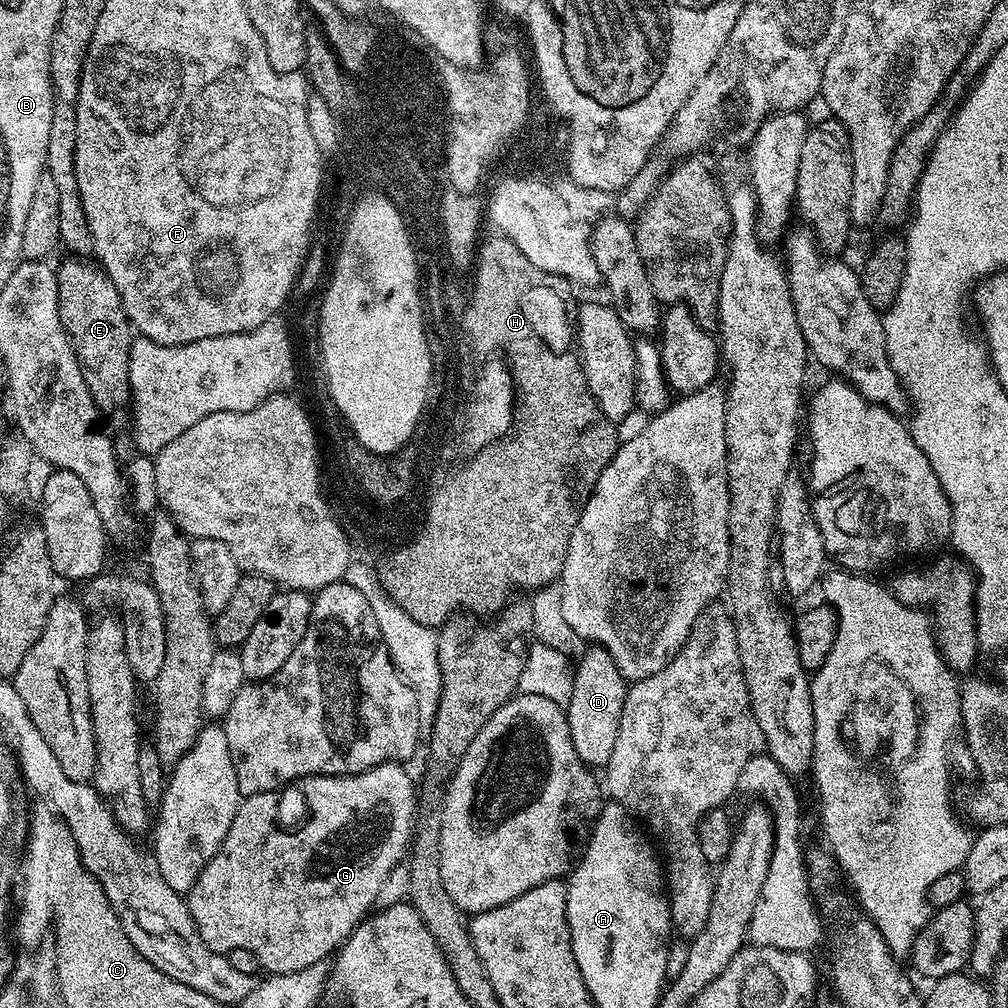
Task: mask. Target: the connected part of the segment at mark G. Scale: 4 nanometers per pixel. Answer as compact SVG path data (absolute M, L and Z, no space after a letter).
M393 762L390 764L379 764L374 766L370 770L365 772L354 772L351 776L306 776L303 777L302 785L304 784L304 800L308 803L308 821L301 826L297 832L283 832L282 829L276 825L276 811L280 808L280 795L279 791L275 792L263 792L262 794L254 794L253 796L245 796L241 799L240 809L238 814L234 814L234 822L230 822L230 834L226 834L226 838L222 842L222 846L218 850L218 854L214 854L214 858L210 858L210 862L202 870L202 874L198 874L198 878L194 882L192 889L186 893L186 899L188 901L188 909L190 914L194 918L194 922L198 926L198 934L202 934L202 942L206 942L206 946L210 946L210 950L219 952L221 954L227 954L230 950L250 950L250 954L254 954L258 958L261 969L265 973L275 974L281 976L282 974L290 974L294 970L306 970L306 966L314 966L314 962L319 960L328 960L343 945L344 941L351 936L352 931L355 930L356 925L361 920L365 919L373 911L376 899L378 898L378 890L382 890L382 884L390 878L390 872L398 867L399 864L409 855L410 845L414 840L414 829L418 824L418 810L416 814L416 786L418 790L418 784L412 781L412 776L407 772L405 765L400 762Z

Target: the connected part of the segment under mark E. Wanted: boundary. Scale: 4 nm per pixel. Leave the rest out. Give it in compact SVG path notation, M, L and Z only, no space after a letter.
M64 258L56 268L58 282L58 314L62 326L72 343L74 354L80 363L82 378L86 378L86 386L94 398L96 407L101 413L116 412L124 403L129 403L130 389L128 382L128 358L134 339L134 329L128 323L128 315L122 306L122 298L110 282L110 278L95 263L84 258Z

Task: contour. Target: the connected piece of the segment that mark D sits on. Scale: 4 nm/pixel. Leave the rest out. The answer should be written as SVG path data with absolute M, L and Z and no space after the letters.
M585 648L588 649L584 657L574 664L574 690L566 711L574 750L578 750L578 756L589 768L600 770L610 762L610 754L614 754L614 738L618 738L622 706L628 697L629 685L605 648Z

